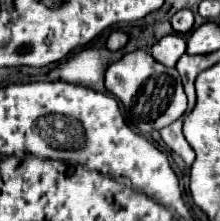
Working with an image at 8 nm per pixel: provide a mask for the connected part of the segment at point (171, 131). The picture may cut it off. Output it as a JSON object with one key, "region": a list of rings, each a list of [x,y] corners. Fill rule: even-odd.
{"region":[[[178,118],[178,120],[172,122],[170,126],[162,128],[162,130],[160,130],[160,136],[162,136],[162,140],[166,142],[166,146],[168,146],[170,150],[174,150],[176,154],[180,154],[182,160],[190,166],[190,164],[194,162],[194,150],[190,148],[190,144],[186,142],[186,138],[184,138],[184,134],[182,134],[182,122],[184,122],[184,118]]]}

